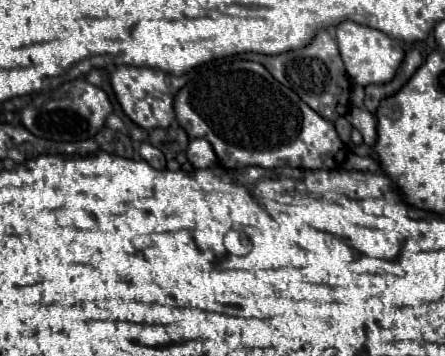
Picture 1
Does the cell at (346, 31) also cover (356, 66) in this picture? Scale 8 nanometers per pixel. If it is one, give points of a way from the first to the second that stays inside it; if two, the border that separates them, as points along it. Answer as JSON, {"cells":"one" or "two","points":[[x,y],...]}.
{"cells":"one","points":[[346,51]]}

